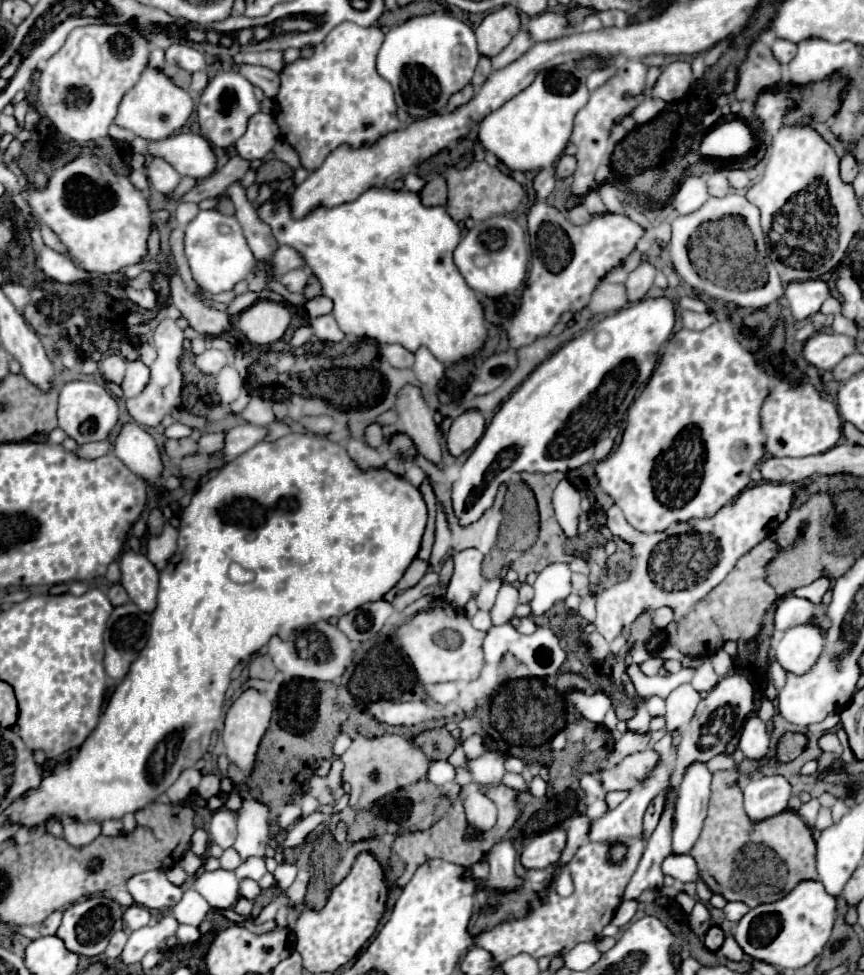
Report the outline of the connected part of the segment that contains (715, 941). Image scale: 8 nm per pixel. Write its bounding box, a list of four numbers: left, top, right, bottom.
[705,926,725,952]

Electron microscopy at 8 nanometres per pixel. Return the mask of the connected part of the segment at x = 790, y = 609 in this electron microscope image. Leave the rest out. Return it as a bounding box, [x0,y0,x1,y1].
[775,594,827,630]

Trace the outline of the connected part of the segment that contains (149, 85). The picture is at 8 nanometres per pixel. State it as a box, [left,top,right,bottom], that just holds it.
[115,68,195,140]

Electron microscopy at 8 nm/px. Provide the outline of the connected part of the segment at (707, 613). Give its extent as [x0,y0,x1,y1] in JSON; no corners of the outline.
[675,536,779,658]

